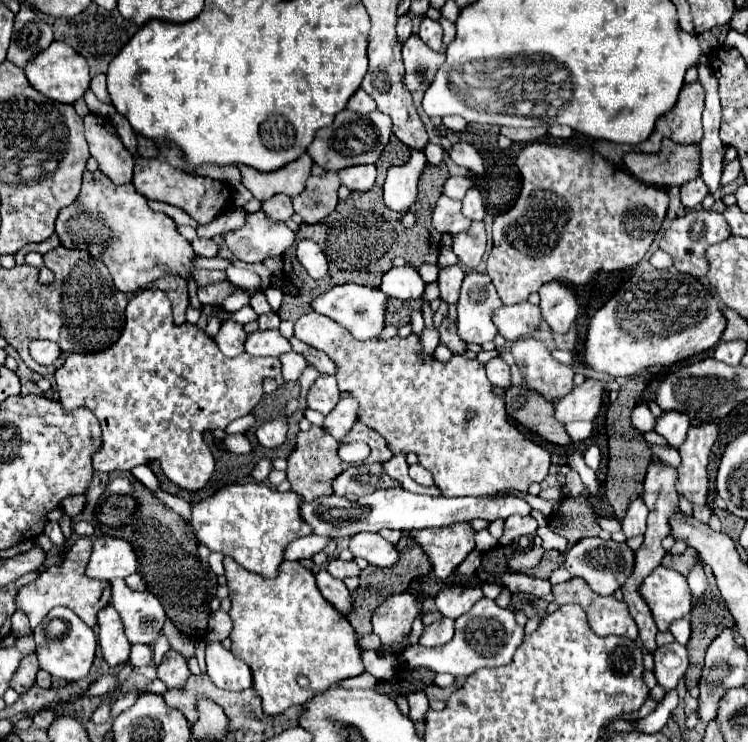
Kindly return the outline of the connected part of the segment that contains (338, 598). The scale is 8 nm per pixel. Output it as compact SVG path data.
M325 569L315 573L315 581L317 587L321 591L321 595L343 615L349 613L351 609L351 597L349 597L349 589L345 587L345 583L333 575L329 575Z

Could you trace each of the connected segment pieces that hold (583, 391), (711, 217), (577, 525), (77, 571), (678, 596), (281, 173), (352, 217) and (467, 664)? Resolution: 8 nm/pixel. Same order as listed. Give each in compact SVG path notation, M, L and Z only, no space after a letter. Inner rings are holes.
M587 379L583 385L575 387L569 395L555 403L555 419L563 425L571 421L593 421L599 413L603 393L613 387L613 383Z
M699 209L699 211L689 211L683 217L677 217L671 223L671 227L663 233L663 237L659 241L659 249L663 249L665 253L669 253L673 257L673 267L677 271L691 273L699 279L705 279L705 275L709 271L709 261L705 257L705 251L711 245L727 239L729 235L731 235L731 229L729 229L729 225L721 213L715 213L709 209Z
M565 497L559 511L549 517L549 527L557 529L557 533L565 533L569 547L585 537L599 537L601 531L585 497Z
M79 537L73 543L73 547L65 553L65 559L61 565L51 565L51 567L41 569L39 577L33 583L19 589L19 593L15 595L15 605L29 617L33 629L41 623L41 619L46 617L53 607L59 607L59 605L75 611L89 627L97 625L99 609L109 605L111 587L109 587L109 581L97 581L97 579L91 579L85 575L85 569L87 569L89 557L91 557L91 549L93 549L91 537Z
M659 565L639 587L641 597L649 605L659 631L667 631L671 621L685 617L691 611L691 593L687 579L675 569Z
M303 155L291 161L289 165L283 165L281 169L267 173L261 173L247 165L237 165L237 169L241 171L241 183L253 193L255 199L263 201L275 193L283 193L287 197L299 195L303 191L307 177L311 175L311 165L311 157Z
M391 137L387 149L383 149L383 155L375 163L377 181L375 181L373 189L369 189L365 193L351 191L347 201L339 201L335 213L331 213L323 221L313 223L313 225L307 225L307 223L299 225L299 231L295 233L295 237L297 239L307 237L323 249L323 253L329 261L329 273L327 273L327 277L323 277L319 281L313 281L307 273L285 273L287 281L295 287L295 293L283 295L281 309L277 311L281 319L295 321L303 313L309 313L313 299L317 295L329 291L335 285L357 283L357 285L365 285L365 287L379 287L381 277L391 269L395 257L407 259L415 269L421 267L423 263L431 263L431 265L437 263L437 255L441 249L441 233L435 233L435 229L431 229L431 221L427 221L427 217L431 217L431 209L435 207L435 201L443 193L441 189L449 177L449 169L445 163L439 163L437 167L425 165L425 169L421 171L421 177L419 177L419 193L417 193L417 201L415 201L415 213L419 217L419 225L415 225L413 229L403 229L403 225L401 225L403 215L397 211L391 211L383 203L383 181L385 181L385 173L391 165L405 165L407 161L409 161L409 147L405 143L401 143L397 137Z
M481 597L469 613L459 617L455 621L455 637L443 645L443 647L407 647L403 651L403 661L409 669L415 667L427 667L435 673L451 673L451 675L465 675L469 677L473 671L481 667L499 667L509 665L513 659L515 649L523 641L523 627L515 621L515 615L511 609L499 607L493 599Z

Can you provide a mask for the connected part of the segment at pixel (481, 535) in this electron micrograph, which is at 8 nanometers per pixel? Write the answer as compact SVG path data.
M487 529L477 531L477 551L481 551L481 553L483 553L483 551L489 551L489 549L493 549L497 543L499 543L499 541L497 541L495 537L491 537Z

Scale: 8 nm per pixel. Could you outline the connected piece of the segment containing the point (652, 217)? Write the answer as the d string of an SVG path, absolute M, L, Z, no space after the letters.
M531 141L519 151L515 165L519 169L521 189L517 201L505 213L493 217L493 251L487 259L487 275L503 305L527 301L527 297L537 293L547 281L585 285L597 271L633 267L645 257L661 229L669 205L667 191L617 169L595 149L579 151L567 145L557 147L545 141Z

